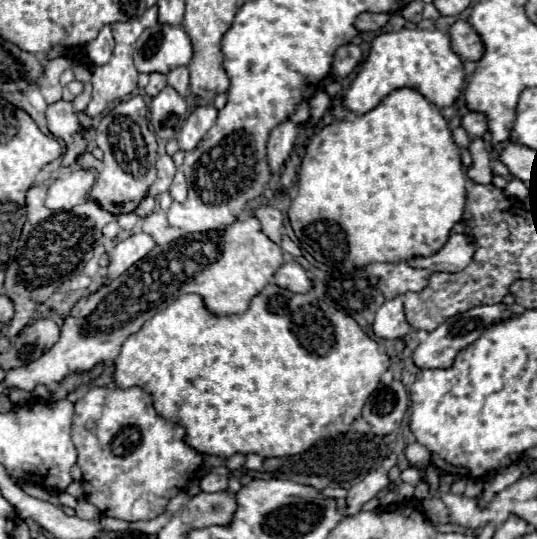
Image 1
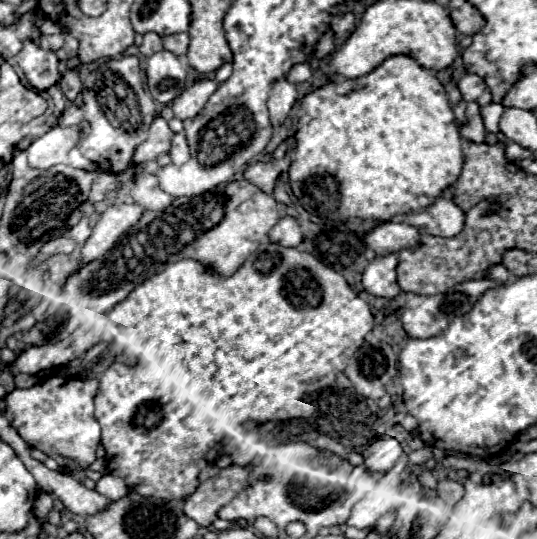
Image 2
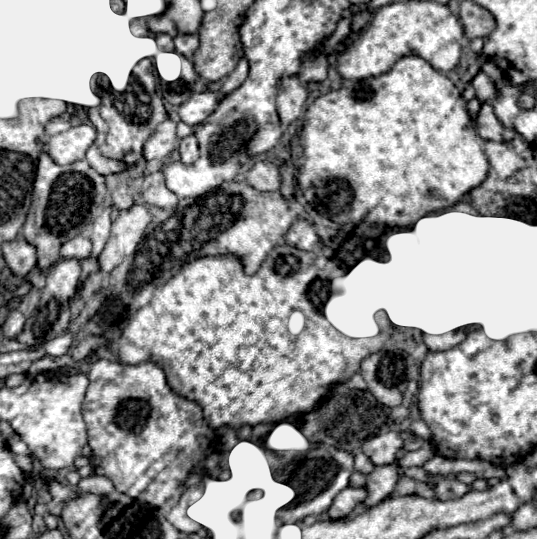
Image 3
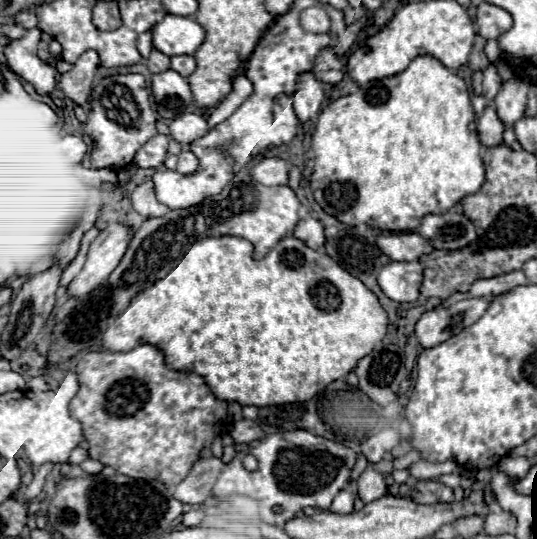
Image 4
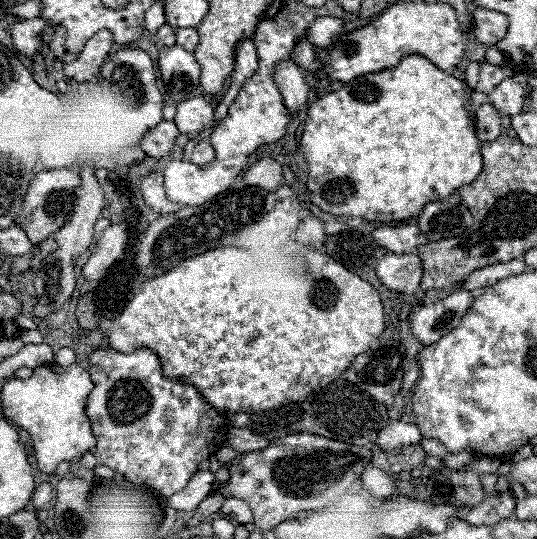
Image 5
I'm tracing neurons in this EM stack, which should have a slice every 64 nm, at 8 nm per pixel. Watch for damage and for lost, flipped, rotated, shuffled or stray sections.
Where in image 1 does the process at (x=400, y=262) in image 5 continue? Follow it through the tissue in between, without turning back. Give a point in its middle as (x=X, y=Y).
(x=389, y=323)

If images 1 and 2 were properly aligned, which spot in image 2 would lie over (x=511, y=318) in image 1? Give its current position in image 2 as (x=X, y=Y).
(x=507, y=294)

